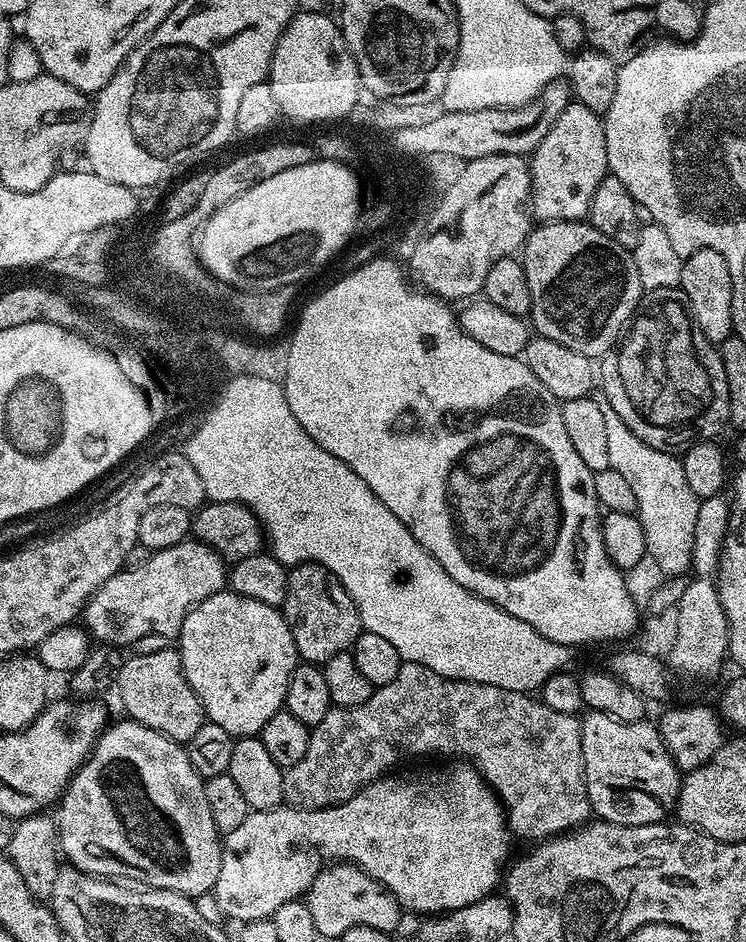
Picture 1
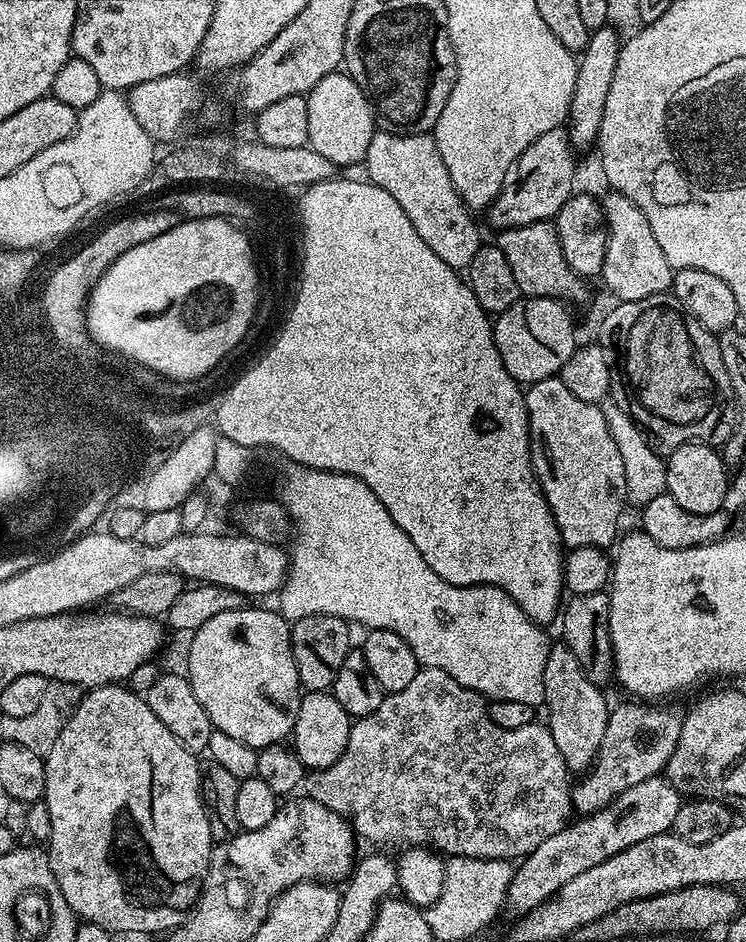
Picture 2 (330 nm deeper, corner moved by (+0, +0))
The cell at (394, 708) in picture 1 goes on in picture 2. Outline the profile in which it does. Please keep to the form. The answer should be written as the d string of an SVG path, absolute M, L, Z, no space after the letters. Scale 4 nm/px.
M421 667L404 689L387 693L382 706L378 706L374 714L359 717L353 723L350 738L346 742L346 750L342 750L338 760L330 766L309 771L305 775L302 792L307 799L322 802L322 806L334 810L334 814L348 821L357 837L365 836L376 844L389 840L392 844L400 844L399 846L431 846L437 853L448 858L465 856L476 859L519 861L530 855L538 846L542 846L542 842L546 842L550 834L558 834L558 830L562 830L565 824L569 823L574 812L570 773L562 754L558 754L558 746L554 743L547 726L539 722L518 726L518 730L506 730L502 726L494 726L485 697L454 682L454 678L446 674L446 670L426 667Z

